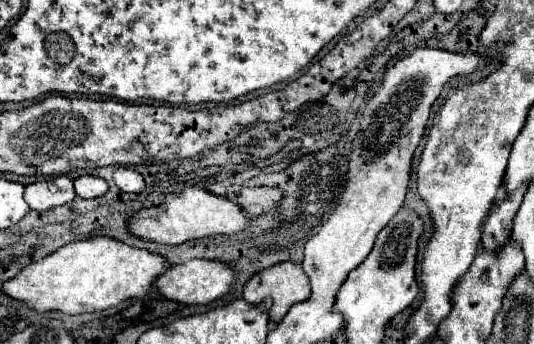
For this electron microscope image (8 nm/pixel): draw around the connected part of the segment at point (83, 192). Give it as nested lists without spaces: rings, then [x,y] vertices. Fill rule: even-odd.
[[[80,176],[74,180],[74,188],[80,198],[98,198],[106,194],[108,184],[98,176]]]

